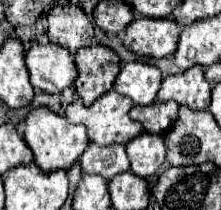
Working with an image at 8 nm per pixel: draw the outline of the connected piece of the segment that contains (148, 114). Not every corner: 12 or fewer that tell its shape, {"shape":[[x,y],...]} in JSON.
{"shape":[[155,101],[129,115],[147,133],[165,135],[179,105]]}

